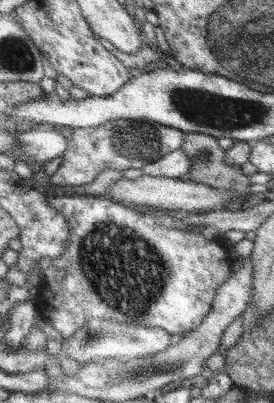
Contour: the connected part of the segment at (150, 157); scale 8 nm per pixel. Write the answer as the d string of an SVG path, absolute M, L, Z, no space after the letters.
M117 119L117 121L103 123L99 127L89 129L51 128L59 131L67 140L67 149L63 153L63 161L61 161L58 171L53 176L44 178L49 186L59 189L89 185L104 169L116 169L121 173L125 169L141 169L180 149L185 140L183 131L145 120Z

